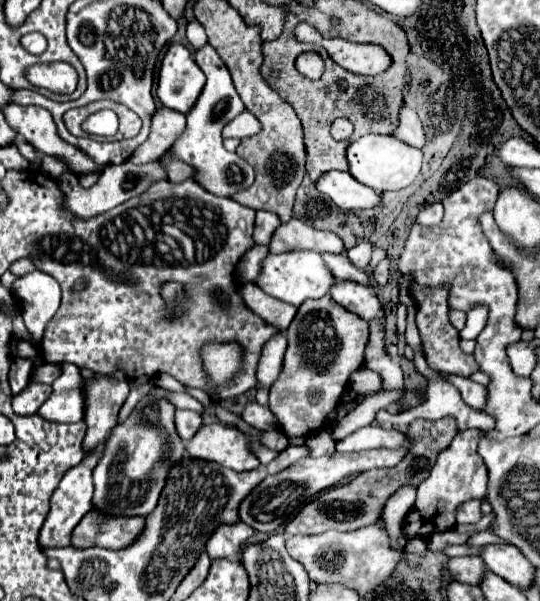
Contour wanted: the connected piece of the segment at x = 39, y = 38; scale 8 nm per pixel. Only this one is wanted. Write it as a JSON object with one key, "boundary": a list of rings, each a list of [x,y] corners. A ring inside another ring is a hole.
{"boundary":[[[39,33],[24,35],[20,43],[28,52],[35,55],[43,53],[47,48],[47,40]]]}

